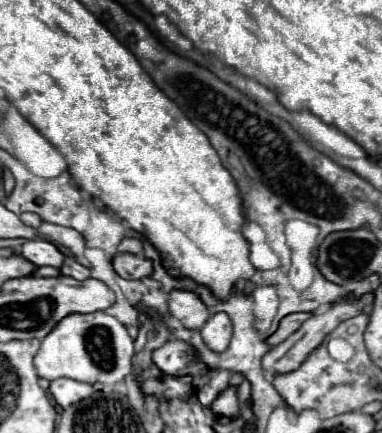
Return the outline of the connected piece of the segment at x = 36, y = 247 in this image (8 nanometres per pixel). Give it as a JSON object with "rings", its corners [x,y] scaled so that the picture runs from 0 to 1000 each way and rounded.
{"rings":[[[73,554],[58,568],[52,587],[99,614],[157,614],[168,610],[168,596],[173,596],[152,577],[152,568],[126,554]]]}

